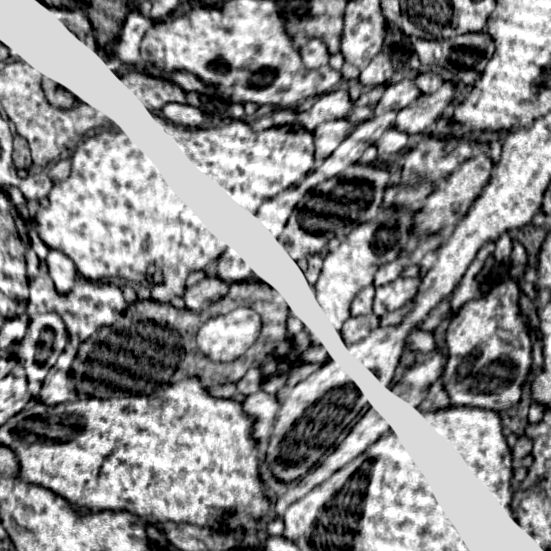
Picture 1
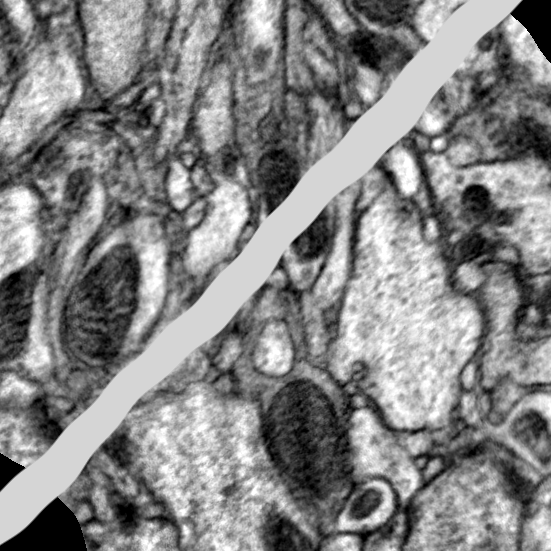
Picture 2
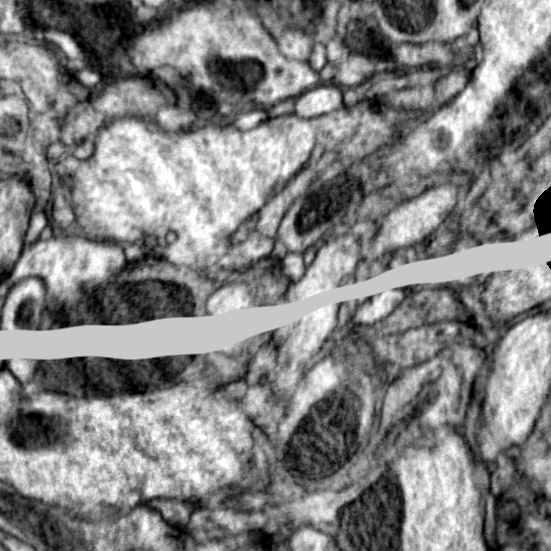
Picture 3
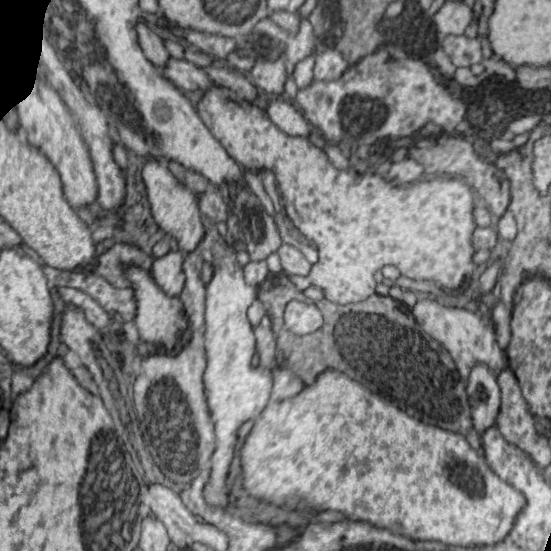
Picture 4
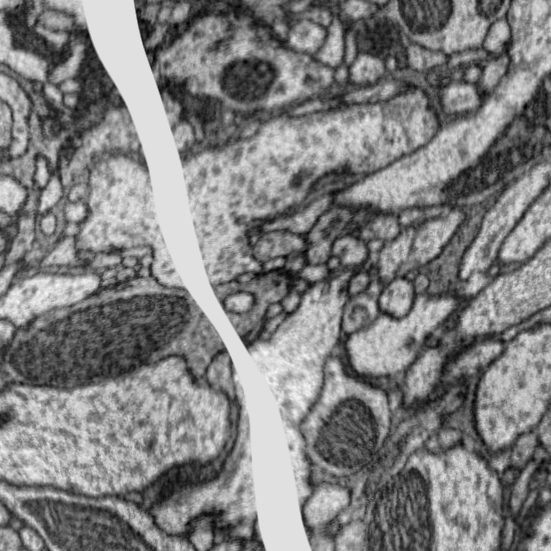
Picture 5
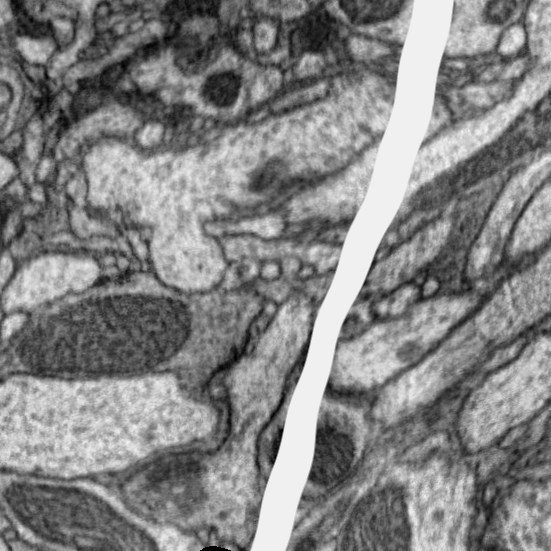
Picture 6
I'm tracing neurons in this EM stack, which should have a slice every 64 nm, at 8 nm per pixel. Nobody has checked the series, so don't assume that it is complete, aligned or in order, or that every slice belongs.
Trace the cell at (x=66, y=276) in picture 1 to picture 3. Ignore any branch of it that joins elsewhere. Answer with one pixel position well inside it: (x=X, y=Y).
(x=63, y=215)

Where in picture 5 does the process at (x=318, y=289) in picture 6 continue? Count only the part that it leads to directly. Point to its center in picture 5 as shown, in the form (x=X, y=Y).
(x=359, y=283)

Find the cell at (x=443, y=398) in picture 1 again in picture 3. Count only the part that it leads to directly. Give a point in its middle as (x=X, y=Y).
(x=424, y=437)

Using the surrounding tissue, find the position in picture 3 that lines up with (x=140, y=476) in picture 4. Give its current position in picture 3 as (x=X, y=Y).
(x=342, y=499)

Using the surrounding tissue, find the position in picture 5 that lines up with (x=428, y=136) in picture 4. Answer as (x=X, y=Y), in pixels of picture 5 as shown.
(x=175, y=87)

